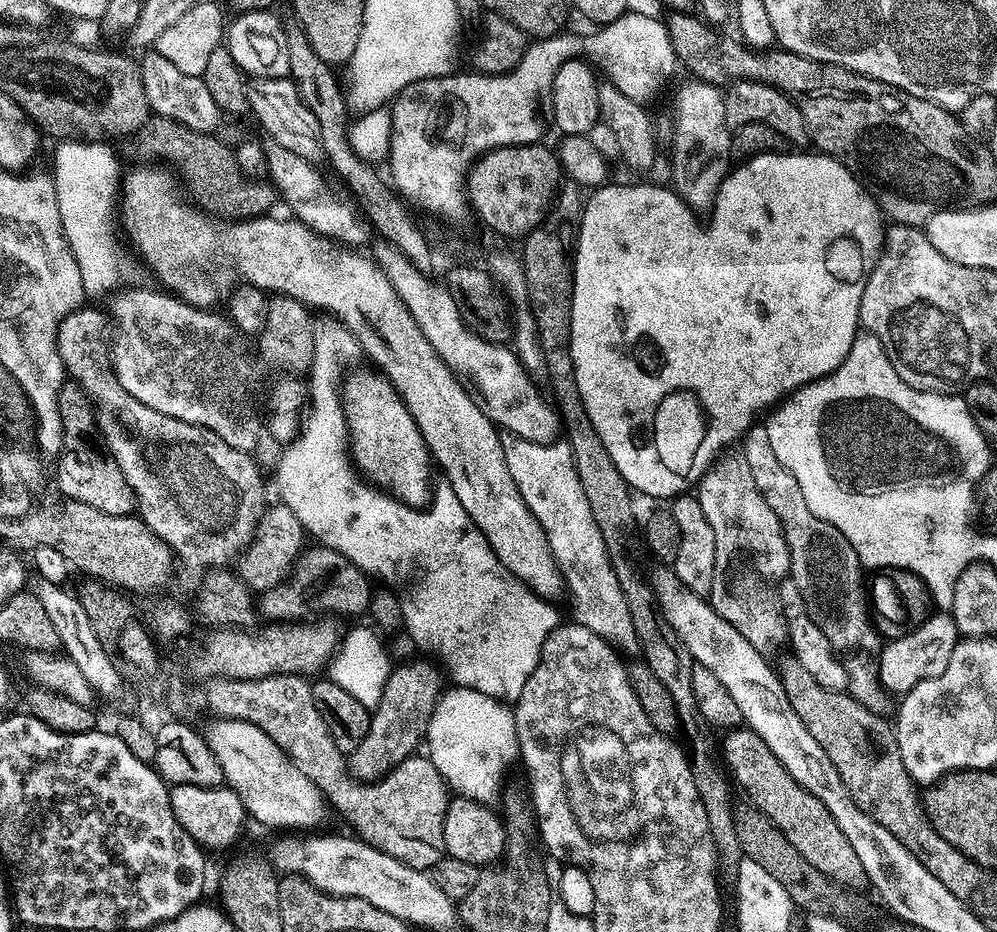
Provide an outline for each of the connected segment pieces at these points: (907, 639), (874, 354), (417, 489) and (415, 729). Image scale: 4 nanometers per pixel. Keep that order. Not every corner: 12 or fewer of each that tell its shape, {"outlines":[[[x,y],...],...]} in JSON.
{"outlines":[[[929,615],[878,656],[880,684],[903,694],[938,677],[960,642]],[[872,333],[769,415],[807,509],[864,554],[966,506],[946,414]],[[387,376],[342,386],[352,463],[427,504],[434,461]],[[428,661],[397,665],[353,770],[413,755],[443,690]]]}

